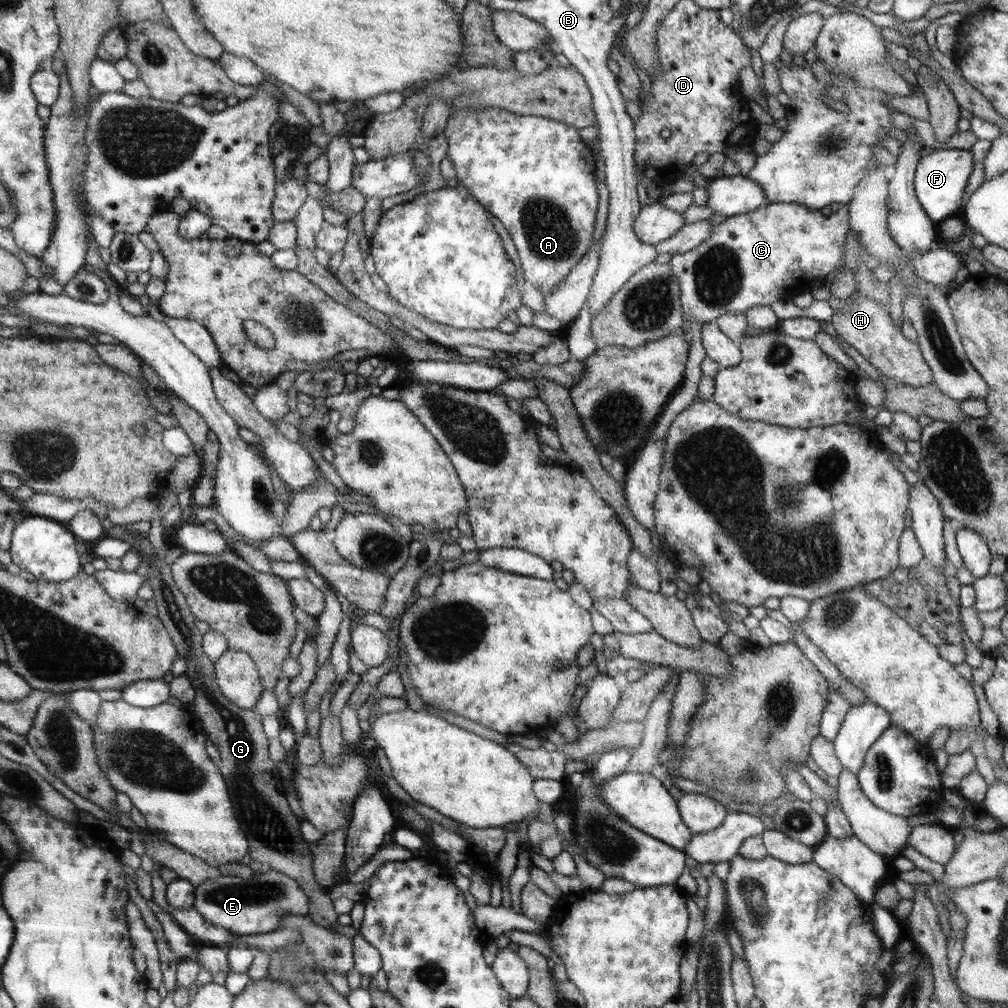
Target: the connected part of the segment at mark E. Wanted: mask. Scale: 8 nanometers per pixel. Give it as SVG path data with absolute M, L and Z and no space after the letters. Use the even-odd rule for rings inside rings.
M264 869L261 878L245 879L239 876L218 875L195 886L193 908L204 921L231 931L236 936L265 934L280 929L283 918L296 914L308 916L309 896L294 878L281 871Z

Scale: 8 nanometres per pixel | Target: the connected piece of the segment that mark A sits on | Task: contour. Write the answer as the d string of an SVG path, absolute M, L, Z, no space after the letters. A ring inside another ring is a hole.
M463 108L456 110L447 120L445 130L442 132L448 138L447 156L454 164L457 178L468 190L474 195L486 210L490 211L492 216L496 217L508 230L512 242L518 251L521 268L524 271L524 278L529 287L538 289L543 295L547 292L553 292L564 279L570 274L570 271L578 264L578 261L589 250L590 242L592 242L592 233L596 226L596 215L598 212L598 184L596 183L595 173L595 157L592 149L588 144L582 141L579 135L579 129L568 126L565 122L558 122L554 119L544 118L540 115L532 114L514 114L503 108L485 108L484 110L471 110L471 108Z

